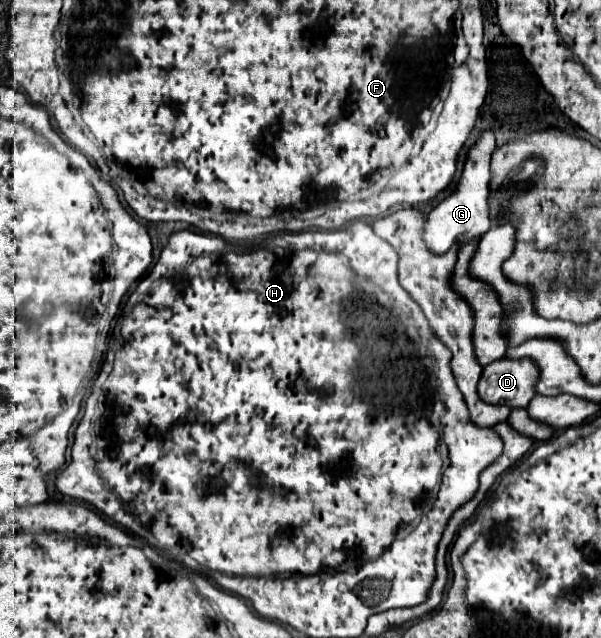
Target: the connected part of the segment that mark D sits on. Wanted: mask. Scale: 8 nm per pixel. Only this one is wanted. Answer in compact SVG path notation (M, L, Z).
M529 359L493 361L483 369L477 385L479 399L489 405L509 405L511 409L525 407L533 397L539 371Z

